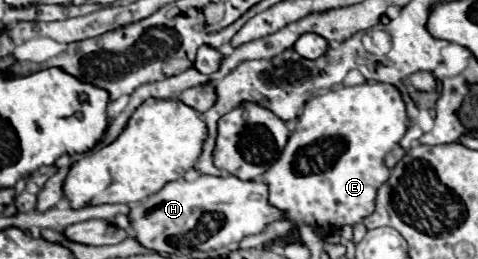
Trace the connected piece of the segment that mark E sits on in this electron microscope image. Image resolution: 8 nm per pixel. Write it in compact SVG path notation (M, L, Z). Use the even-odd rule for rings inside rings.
M366 82L366 84L358 84L358 86L340 86L340 88L334 88L334 90L328 90L324 94L318 94L318 96L312 96L302 114L298 116L298 126L296 126L296 132L290 136L282 156L264 172L264 180L270 188L270 204L274 204L276 208L282 208L286 212L288 218L292 218L298 224L306 222L310 224L314 230L316 230L316 224L318 224L318 230L320 230L320 236L326 238L328 234L332 234L334 230L340 230L344 224L356 224L356 222L362 222L364 216L372 214L374 210L374 198L376 198L376 190L388 180L390 176L390 170L384 166L384 156L394 148L398 146L398 142L404 138L404 134L408 132L408 112L406 112L406 104L402 100L402 94L400 90L394 86L394 84L382 84L382 82Z

